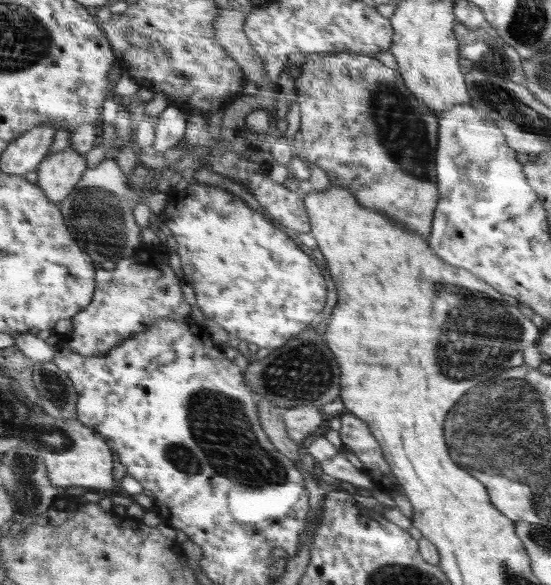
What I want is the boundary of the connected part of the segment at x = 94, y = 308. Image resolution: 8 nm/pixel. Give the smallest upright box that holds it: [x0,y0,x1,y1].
[62,258,191,357]

